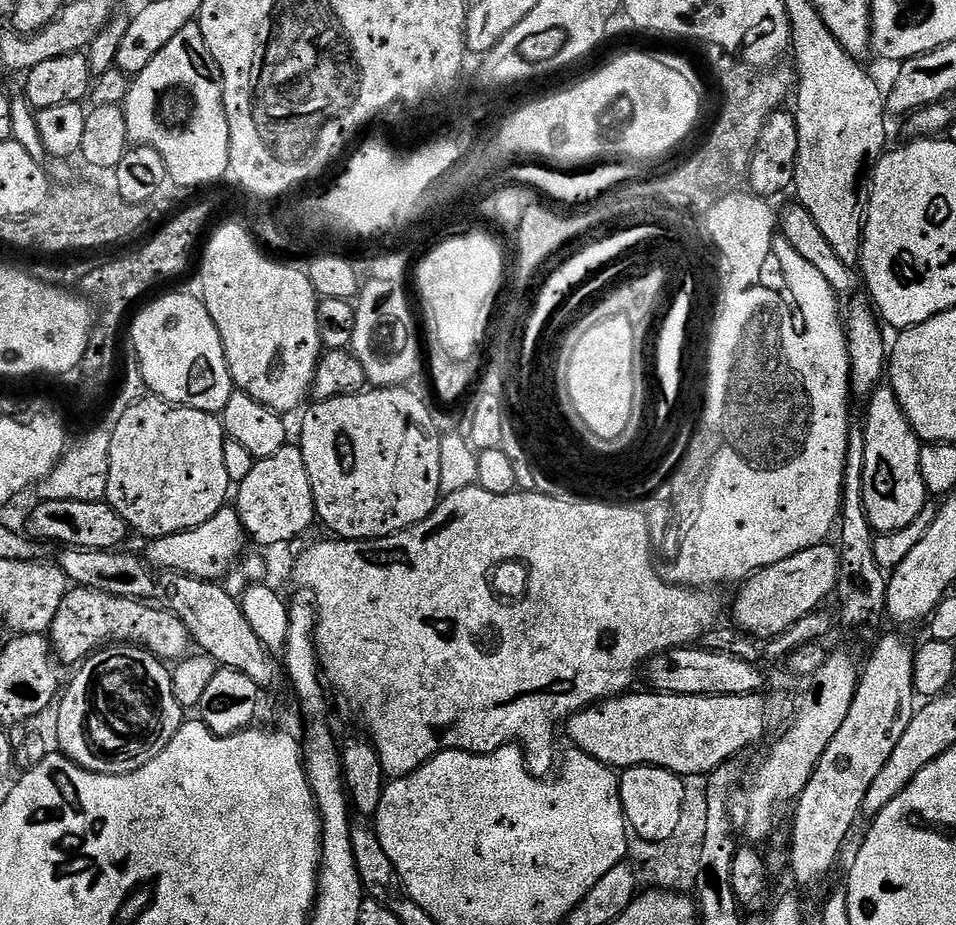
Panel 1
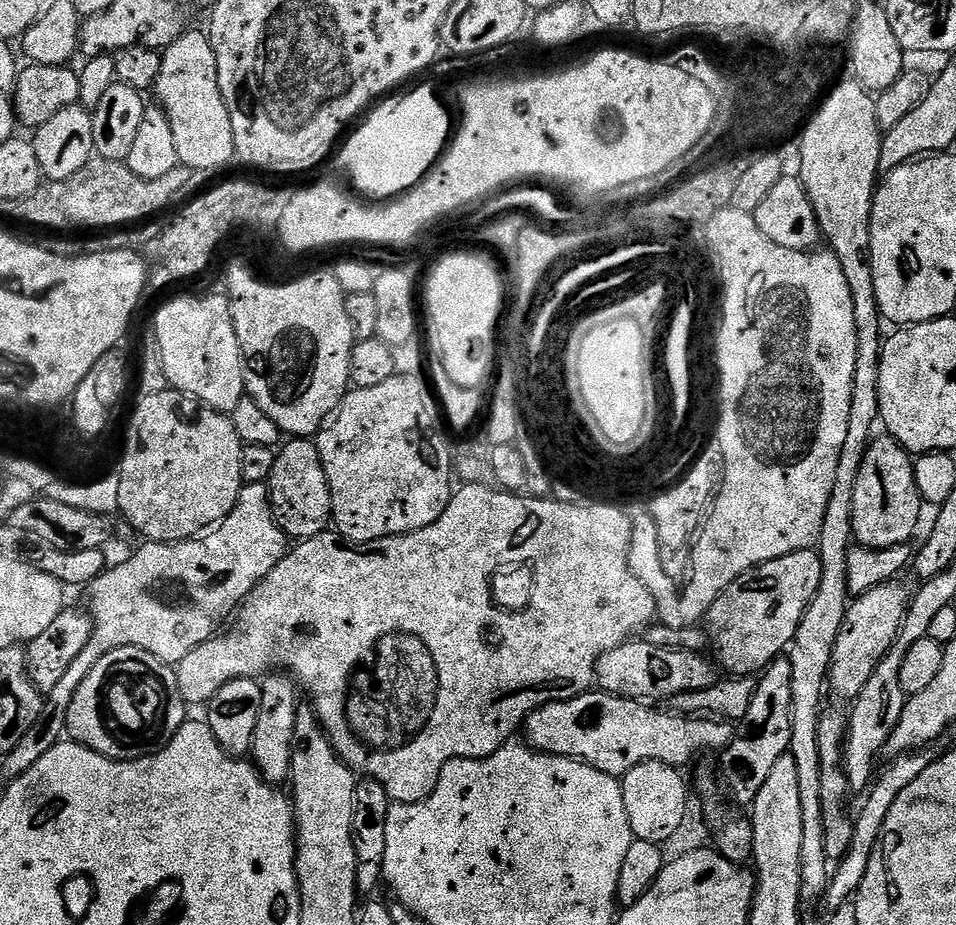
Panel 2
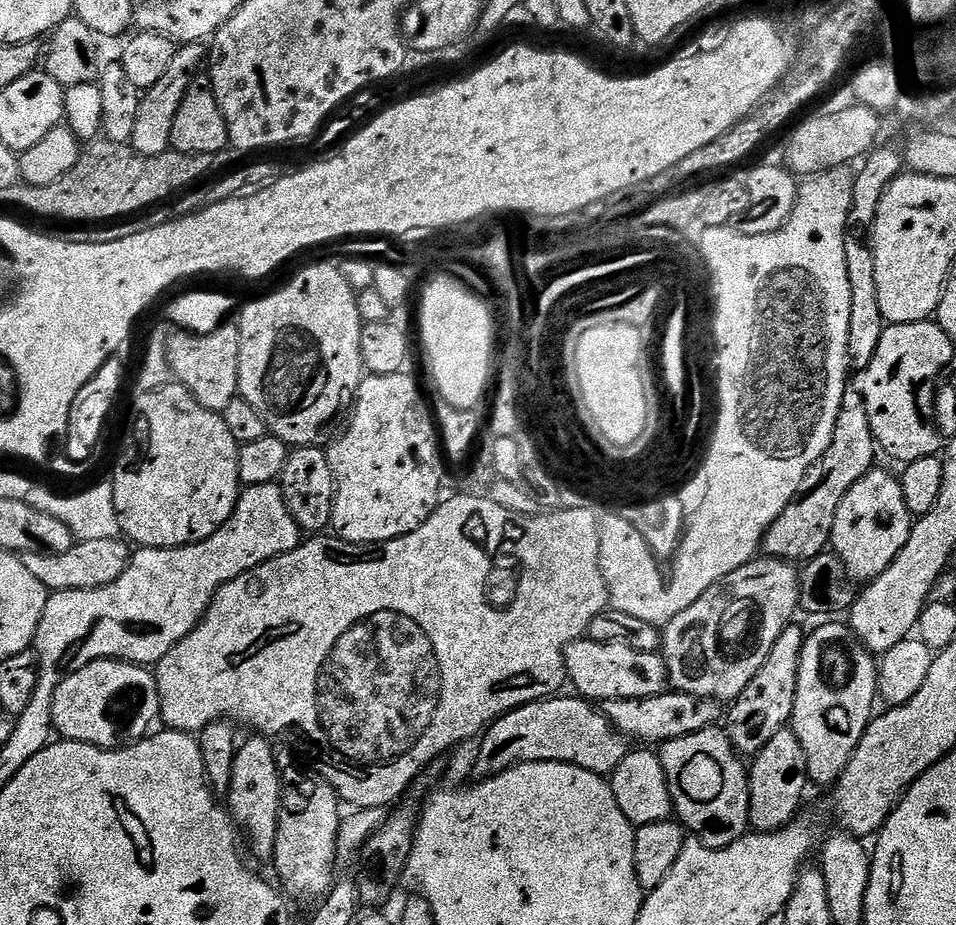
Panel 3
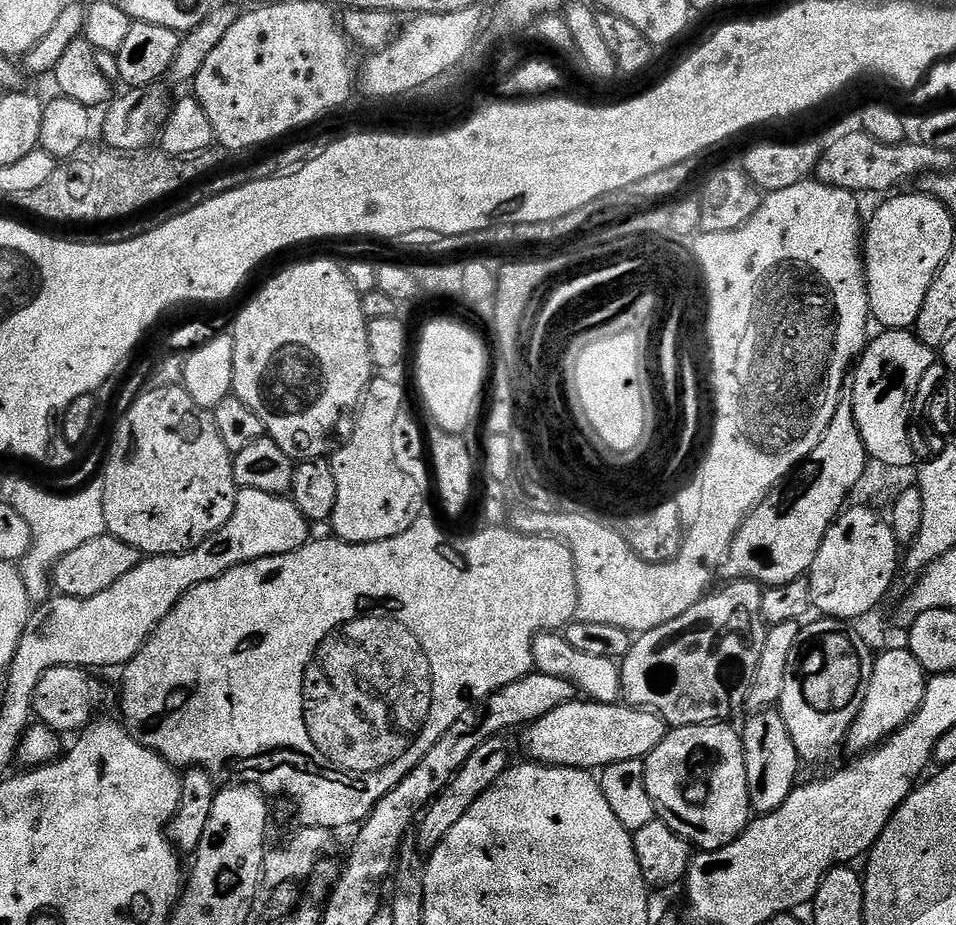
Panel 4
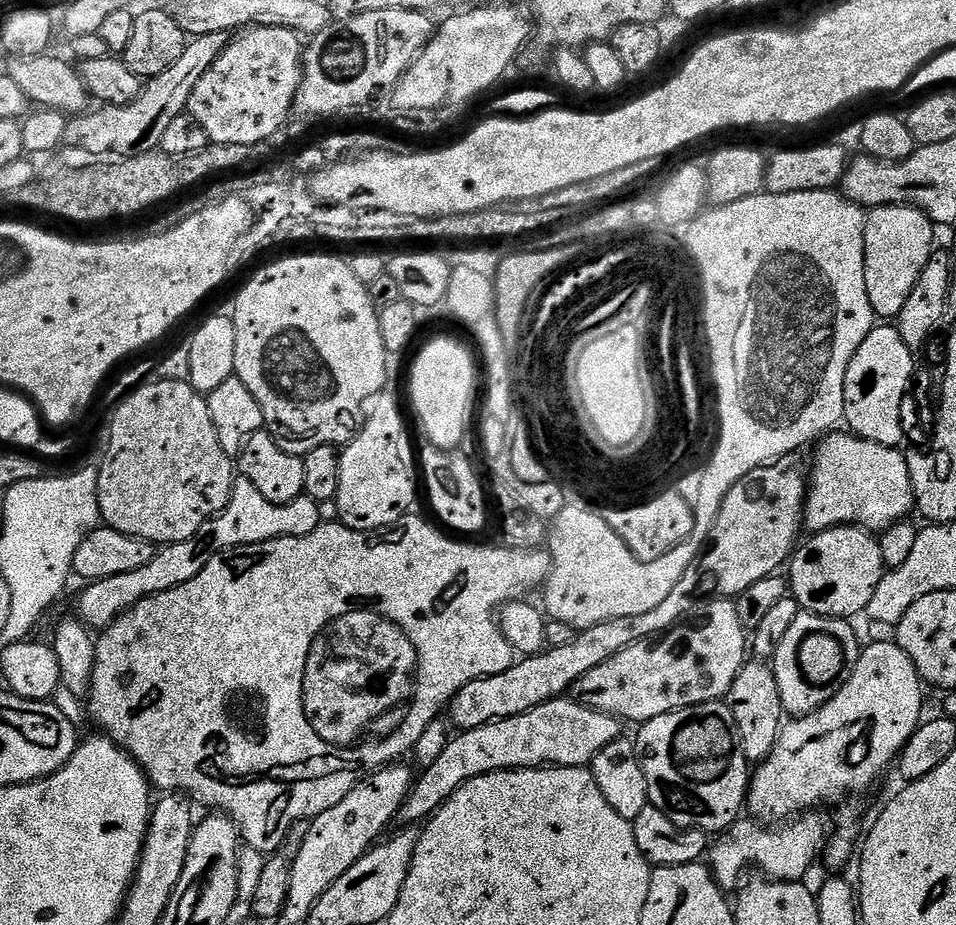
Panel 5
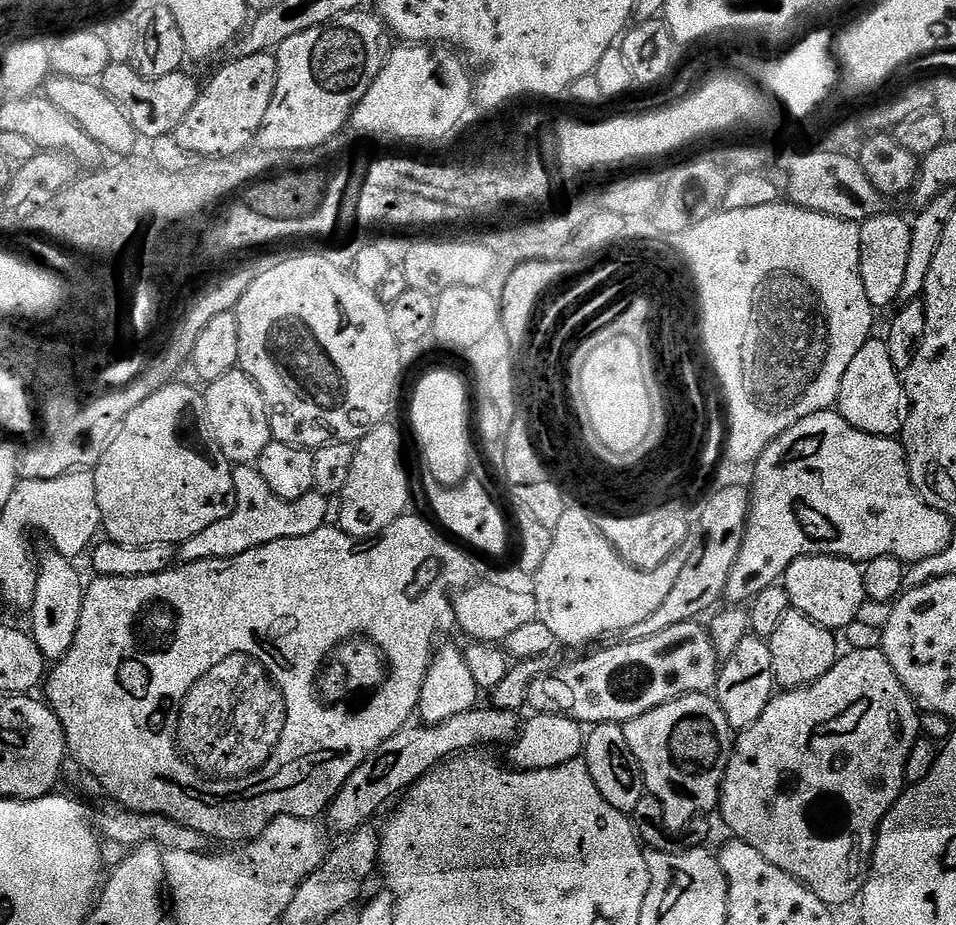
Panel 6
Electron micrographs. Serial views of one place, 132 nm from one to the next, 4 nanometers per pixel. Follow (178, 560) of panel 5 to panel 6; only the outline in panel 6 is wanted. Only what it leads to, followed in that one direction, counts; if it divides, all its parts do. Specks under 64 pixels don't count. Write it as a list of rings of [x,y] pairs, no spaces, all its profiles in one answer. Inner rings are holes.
[[[237,464],[232,469],[232,491],[234,507],[225,520],[202,530],[194,538],[190,538],[179,549],[181,561],[196,564],[199,560],[235,560],[255,548],[266,546],[270,542],[278,542],[282,538],[302,538],[314,534],[325,527],[328,520],[329,497],[313,490],[297,500],[283,500],[266,486],[266,478],[255,467]]]

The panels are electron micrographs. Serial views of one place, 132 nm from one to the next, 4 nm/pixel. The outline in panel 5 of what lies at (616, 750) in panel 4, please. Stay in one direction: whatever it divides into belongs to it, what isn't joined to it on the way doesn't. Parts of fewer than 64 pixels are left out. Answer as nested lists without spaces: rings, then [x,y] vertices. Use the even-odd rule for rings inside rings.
[[[572,698],[551,700],[526,714],[461,731],[447,741],[438,760],[415,779],[399,819],[416,826],[427,821],[466,782],[476,776],[517,768],[583,768],[606,746],[621,739],[621,721]]]

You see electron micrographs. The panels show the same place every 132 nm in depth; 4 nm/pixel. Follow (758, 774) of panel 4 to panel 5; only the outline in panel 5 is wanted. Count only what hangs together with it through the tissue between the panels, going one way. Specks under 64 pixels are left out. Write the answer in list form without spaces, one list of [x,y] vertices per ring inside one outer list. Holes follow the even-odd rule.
[[[764,662],[753,663],[745,663],[738,678],[730,686],[726,700],[734,714],[736,735],[739,747],[742,749],[742,756],[748,760],[763,762],[776,746],[782,727],[780,716],[785,715],[785,710],[780,705],[778,682],[771,667]]]

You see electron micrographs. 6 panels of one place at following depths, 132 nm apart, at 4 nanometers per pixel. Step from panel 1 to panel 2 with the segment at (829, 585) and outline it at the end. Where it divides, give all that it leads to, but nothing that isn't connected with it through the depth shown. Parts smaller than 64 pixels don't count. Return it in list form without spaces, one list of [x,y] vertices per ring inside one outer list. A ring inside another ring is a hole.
[[[812,550],[767,561],[730,582],[706,613],[707,636],[720,655],[719,667],[740,678],[768,668],[791,645],[818,582],[822,582],[822,562]]]

